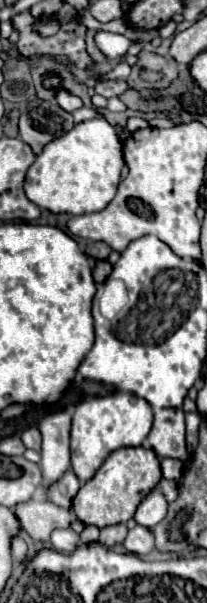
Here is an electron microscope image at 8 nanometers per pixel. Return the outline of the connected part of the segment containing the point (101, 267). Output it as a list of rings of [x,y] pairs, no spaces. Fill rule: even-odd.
[[[100,260],[100,262],[96,262],[96,264],[94,264],[94,270],[92,270],[92,274],[94,274],[94,282],[102,284],[102,282],[110,276],[110,272],[112,272],[112,264],[110,264],[108,260]]]

